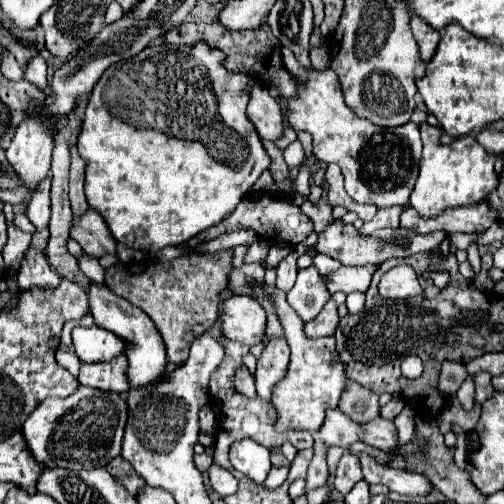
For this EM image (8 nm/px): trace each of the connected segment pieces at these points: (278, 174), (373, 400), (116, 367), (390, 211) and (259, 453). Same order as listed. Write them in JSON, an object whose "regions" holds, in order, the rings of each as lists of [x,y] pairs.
{"regions":[[[[262,140],[263,148],[267,150],[267,154],[271,156],[271,166],[269,166],[269,172],[275,182],[281,182],[285,176],[287,176],[287,164],[283,160],[283,152],[269,140]]],[[[347,382],[339,400],[339,408],[347,412],[351,420],[375,420],[375,416],[379,416],[379,396],[367,392],[367,388],[355,382]]],[[[115,356],[109,362],[95,362],[95,364],[81,364],[79,370],[79,384],[99,388],[99,390],[111,390],[111,392],[129,392],[129,384],[125,378],[127,360],[125,356]]],[[[405,204],[405,206],[379,208],[377,214],[373,216],[373,220],[365,222],[361,230],[363,230],[365,234],[373,234],[375,230],[381,230],[381,228],[397,228],[397,226],[399,226],[399,216],[401,216],[401,212],[403,212],[407,206],[409,206],[409,204]]],[[[243,438],[243,440],[235,442],[229,450],[233,468],[239,470],[241,474],[249,476],[257,484],[261,484],[267,478],[267,472],[271,470],[269,454],[271,452],[267,448],[263,448],[261,444],[257,444],[251,438]]]]}

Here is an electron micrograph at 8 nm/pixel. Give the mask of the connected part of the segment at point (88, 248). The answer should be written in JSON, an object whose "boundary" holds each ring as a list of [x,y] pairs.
{"boundary":[[[87,208],[87,212],[71,222],[69,236],[79,242],[85,254],[101,258],[103,254],[115,254],[115,240],[105,224],[105,220],[95,212],[93,208]]]}

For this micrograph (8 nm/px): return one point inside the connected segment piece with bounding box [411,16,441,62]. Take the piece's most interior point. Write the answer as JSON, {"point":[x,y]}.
{"point":[427,38]}

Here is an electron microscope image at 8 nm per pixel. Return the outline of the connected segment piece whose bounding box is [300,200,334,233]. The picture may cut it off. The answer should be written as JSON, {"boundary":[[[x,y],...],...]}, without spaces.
{"boundary":[[[323,200],[322,205],[318,204],[318,209],[310,201],[305,201],[300,208],[312,220],[316,233],[320,233],[334,221],[332,207],[327,201]]]}

